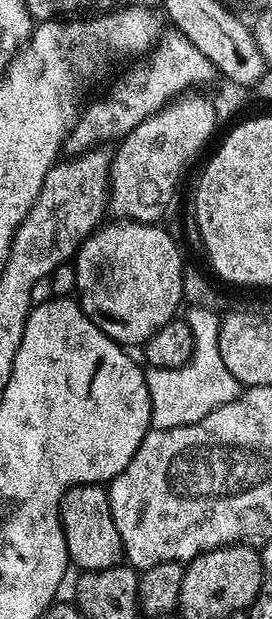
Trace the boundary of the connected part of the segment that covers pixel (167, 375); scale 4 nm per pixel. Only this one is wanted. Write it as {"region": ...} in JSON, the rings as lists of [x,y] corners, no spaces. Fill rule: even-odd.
{"region":[[[216,313],[207,316],[208,323],[193,326],[194,349],[192,356],[178,369],[162,369],[161,367],[148,367],[145,370],[146,389],[150,393],[150,409],[152,410],[152,427],[155,429],[178,429],[182,425],[194,425],[194,421],[202,421],[206,413],[214,413],[222,405],[234,401],[239,397],[242,384],[226,369],[222,361],[222,349],[218,349],[218,333],[220,332],[221,316]]]}

